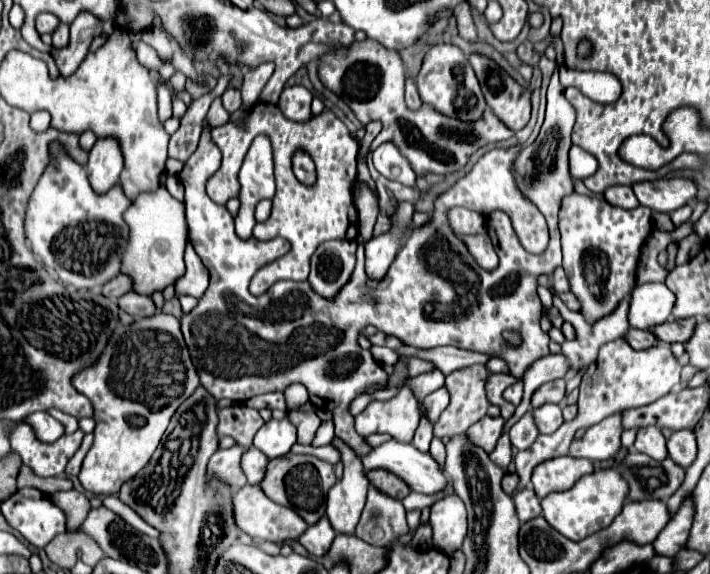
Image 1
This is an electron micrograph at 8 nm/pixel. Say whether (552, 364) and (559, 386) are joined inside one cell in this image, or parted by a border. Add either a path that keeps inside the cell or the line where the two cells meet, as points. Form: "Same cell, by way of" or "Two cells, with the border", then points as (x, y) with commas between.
Two cells, with the border (533, 408), (531, 403), (532, 396), (542, 384), (566, 379)

